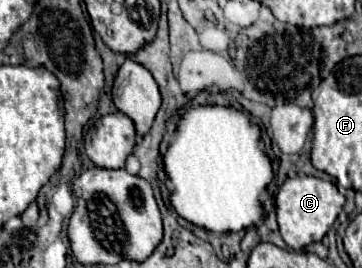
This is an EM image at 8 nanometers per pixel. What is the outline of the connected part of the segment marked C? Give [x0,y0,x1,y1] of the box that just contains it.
[275,175,345,251]

